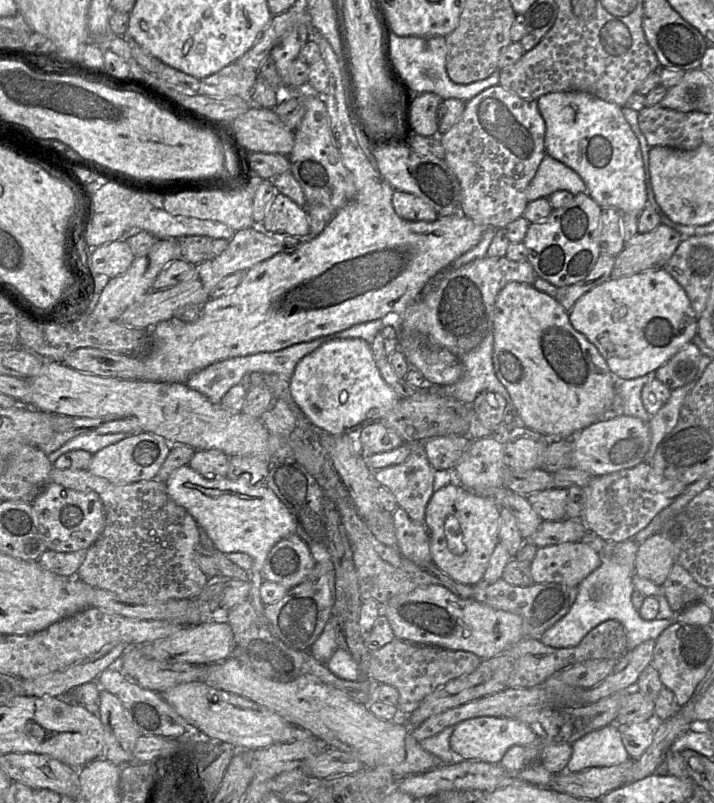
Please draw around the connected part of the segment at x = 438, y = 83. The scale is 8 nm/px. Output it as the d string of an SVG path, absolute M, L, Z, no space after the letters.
M392 33L390 35L390 42L393 62L415 94L433 92L439 95L442 100L456 98L468 101L485 89L499 84L501 69L498 68L489 77L480 81L470 84L453 82L446 71L447 47L444 36L400 37Z

